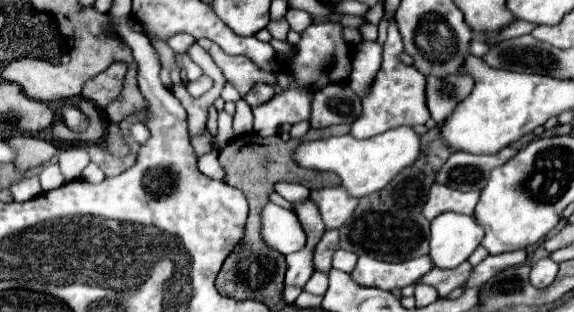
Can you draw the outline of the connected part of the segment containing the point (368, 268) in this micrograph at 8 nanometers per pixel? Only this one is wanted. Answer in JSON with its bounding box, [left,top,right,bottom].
[351,254,433,290]

